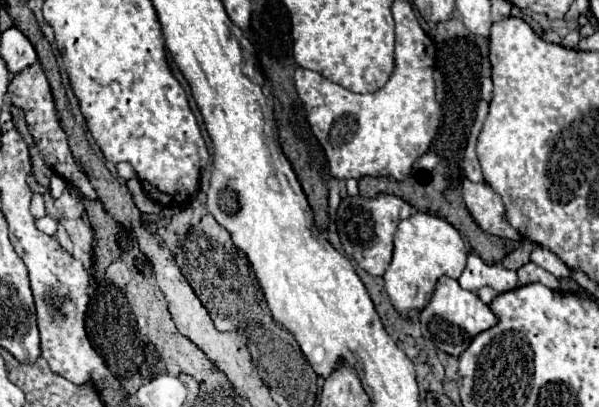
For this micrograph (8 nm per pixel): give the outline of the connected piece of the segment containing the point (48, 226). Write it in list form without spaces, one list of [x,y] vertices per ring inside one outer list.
[[[45,215],[45,217],[37,219],[37,221],[35,221],[35,225],[37,225],[37,229],[39,229],[39,231],[43,231],[43,233],[47,233],[47,235],[53,235],[53,233],[57,231],[57,221],[55,221],[53,217],[49,217],[49,215]]]

